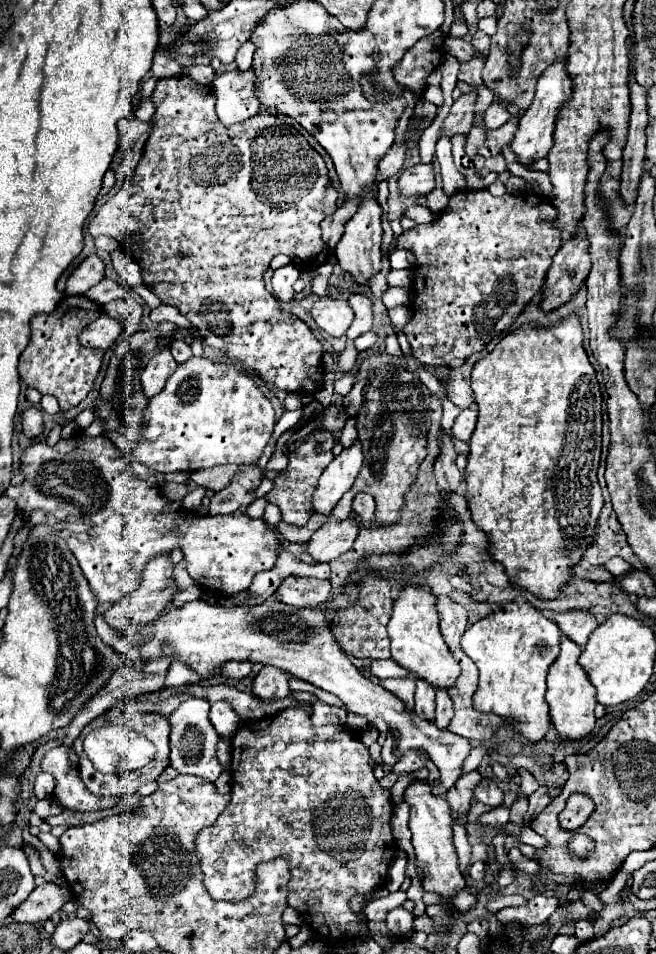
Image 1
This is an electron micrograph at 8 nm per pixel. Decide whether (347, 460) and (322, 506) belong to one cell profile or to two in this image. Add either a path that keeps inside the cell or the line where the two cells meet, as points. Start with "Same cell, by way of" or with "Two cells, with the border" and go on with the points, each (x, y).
Same cell, by way of (337, 491)

